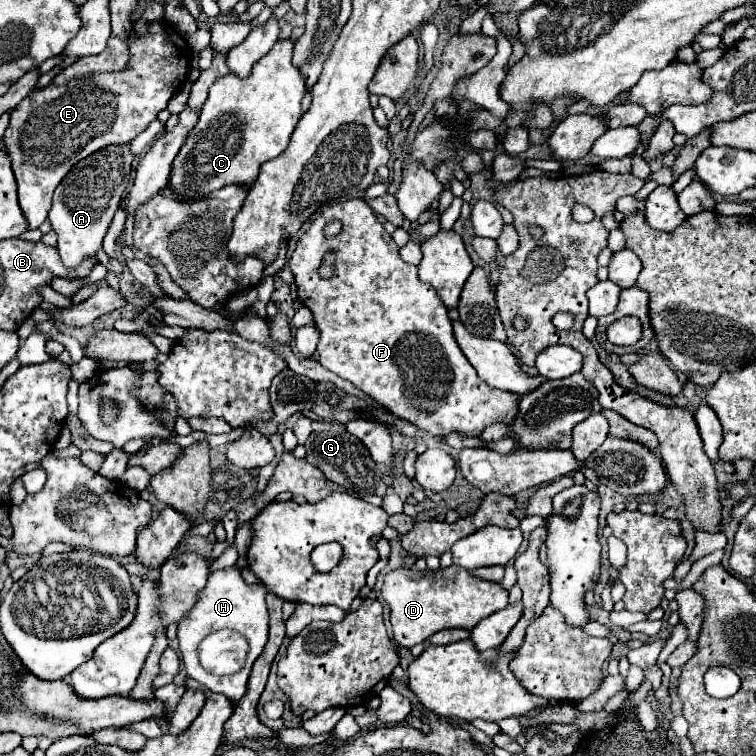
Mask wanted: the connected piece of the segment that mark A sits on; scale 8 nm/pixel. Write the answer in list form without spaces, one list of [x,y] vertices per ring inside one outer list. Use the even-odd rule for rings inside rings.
[[[106,146],[104,150],[98,150],[96,154],[90,154],[88,158],[80,160],[66,176],[64,180],[58,184],[56,192],[54,192],[54,204],[52,210],[48,214],[48,220],[52,224],[52,230],[58,234],[58,252],[62,256],[62,262],[66,268],[74,270],[78,268],[86,258],[96,258],[98,250],[102,248],[102,240],[112,224],[114,212],[120,206],[120,198],[130,182],[130,168],[132,168],[132,160],[134,156],[130,154],[130,146]]]

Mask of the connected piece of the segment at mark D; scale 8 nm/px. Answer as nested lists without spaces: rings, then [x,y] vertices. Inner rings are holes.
[[[456,564],[424,572],[412,568],[390,570],[384,578],[382,596],[392,610],[390,622],[394,630],[394,640],[404,648],[426,642],[442,628],[472,630],[482,618],[506,608],[508,604],[506,590],[500,584],[480,580]]]

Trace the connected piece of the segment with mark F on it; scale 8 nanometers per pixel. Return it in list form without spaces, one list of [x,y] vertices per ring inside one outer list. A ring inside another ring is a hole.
[[[352,198],[352,200],[334,204],[332,208],[324,210],[324,212],[312,222],[310,230],[298,240],[296,250],[294,250],[292,258],[290,258],[290,270],[292,270],[294,280],[296,280],[296,286],[298,286],[298,300],[302,302],[302,306],[306,306],[306,308],[314,314],[314,324],[316,324],[316,328],[318,328],[318,332],[320,332],[320,340],[318,340],[320,364],[322,364],[324,368],[332,370],[334,374],[338,374],[340,378],[350,380],[354,386],[360,386],[360,390],[364,390],[366,394],[370,394],[370,396],[372,396],[376,402],[380,402],[386,410],[392,410],[392,414],[396,414],[396,416],[400,416],[400,418],[404,418],[404,420],[416,424],[420,430],[424,430],[424,432],[428,432],[428,434],[432,434],[432,436],[440,436],[440,438],[442,438],[442,436],[446,436],[446,434],[450,434],[450,432],[454,432],[454,430],[456,430],[456,432],[464,432],[464,434],[468,434],[468,436],[480,436],[482,430],[484,430],[484,426],[492,424],[492,422],[498,420],[498,418],[502,418],[506,424],[510,424],[512,418],[516,416],[516,404],[518,404],[516,394],[508,394],[508,392],[490,388],[488,384],[484,384],[484,382],[478,378],[476,370],[474,370],[472,364],[466,360],[466,356],[462,354],[460,346],[456,346],[456,338],[454,338],[454,332],[452,332],[452,322],[450,322],[450,318],[448,318],[446,306],[440,302],[440,298],[438,298],[436,290],[432,290],[432,286],[428,286],[428,284],[424,284],[424,282],[418,280],[418,268],[416,268],[414,264],[404,262],[404,260],[400,258],[398,250],[400,250],[400,248],[396,246],[396,242],[392,240],[392,236],[390,236],[390,234],[382,228],[382,224],[378,222],[376,212],[374,212],[372,208],[368,208],[366,202],[360,200],[360,198]],[[332,220],[342,222],[342,230],[340,230],[340,234],[328,238],[328,236],[324,234],[324,228],[326,228],[326,224],[332,222]],[[328,248],[334,248],[334,250],[336,250],[336,272],[334,272],[334,278],[322,280],[322,278],[318,276],[318,266],[320,266],[320,262],[322,262],[322,254],[324,254]]]

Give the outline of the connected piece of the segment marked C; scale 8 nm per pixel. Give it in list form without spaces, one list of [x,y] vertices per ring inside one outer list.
[[[290,40],[276,42],[272,50],[256,62],[246,80],[232,74],[216,80],[196,126],[172,162],[170,192],[178,200],[196,202],[230,184],[246,188],[254,184],[258,168],[288,148],[294,126],[302,116],[300,102],[304,94],[306,84],[292,66]]]

